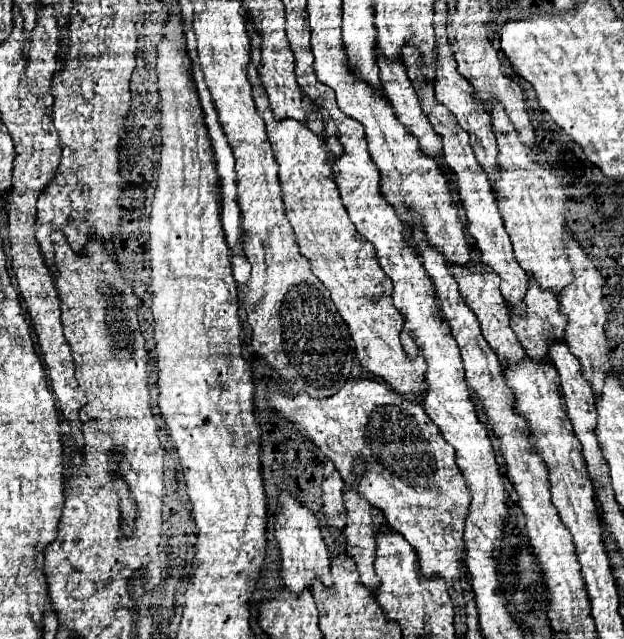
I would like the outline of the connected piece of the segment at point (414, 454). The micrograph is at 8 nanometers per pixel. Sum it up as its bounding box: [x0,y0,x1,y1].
[268,379,468,609]

